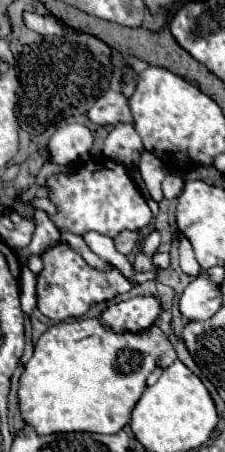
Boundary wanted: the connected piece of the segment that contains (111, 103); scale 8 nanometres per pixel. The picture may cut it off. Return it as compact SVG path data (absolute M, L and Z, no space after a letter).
M106 92L96 100L88 112L90 120L100 126L110 126L118 122L132 122L128 100L122 92Z

